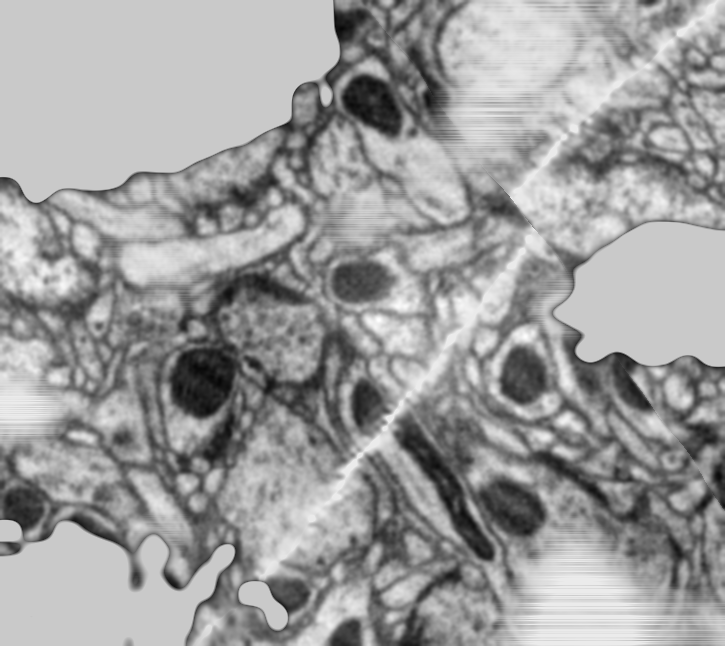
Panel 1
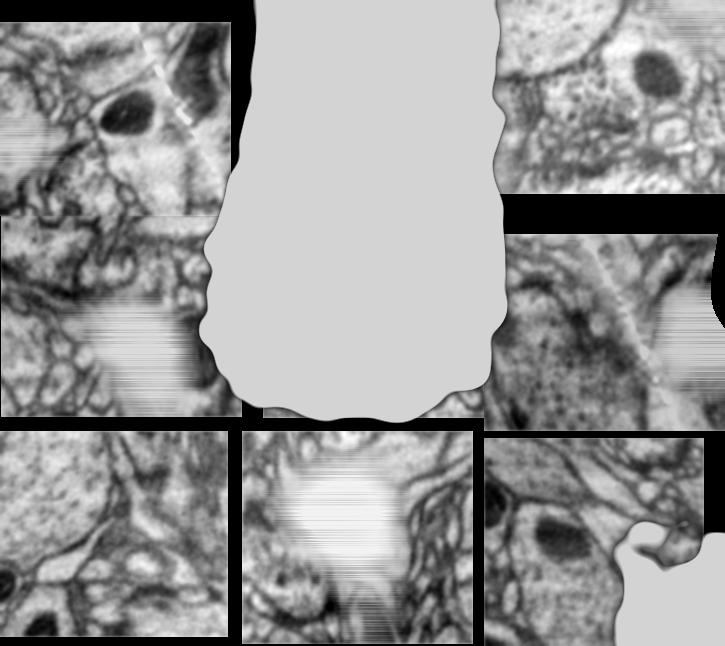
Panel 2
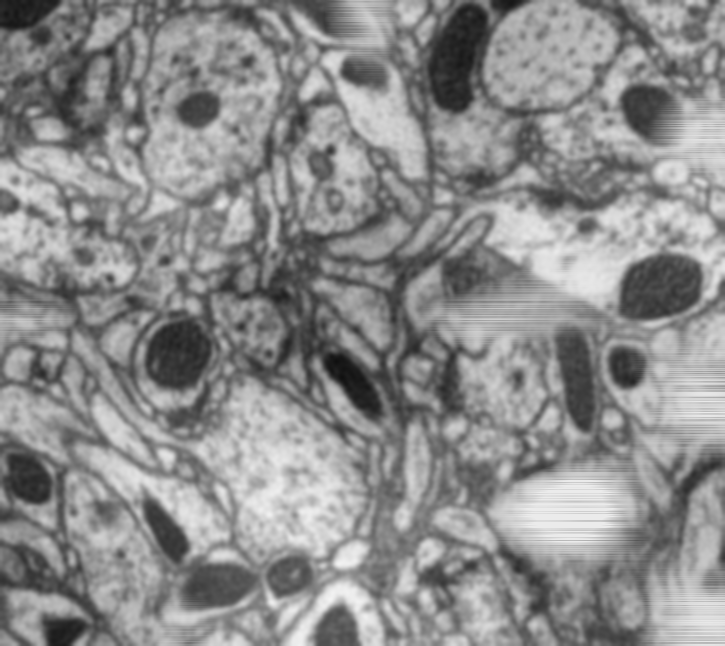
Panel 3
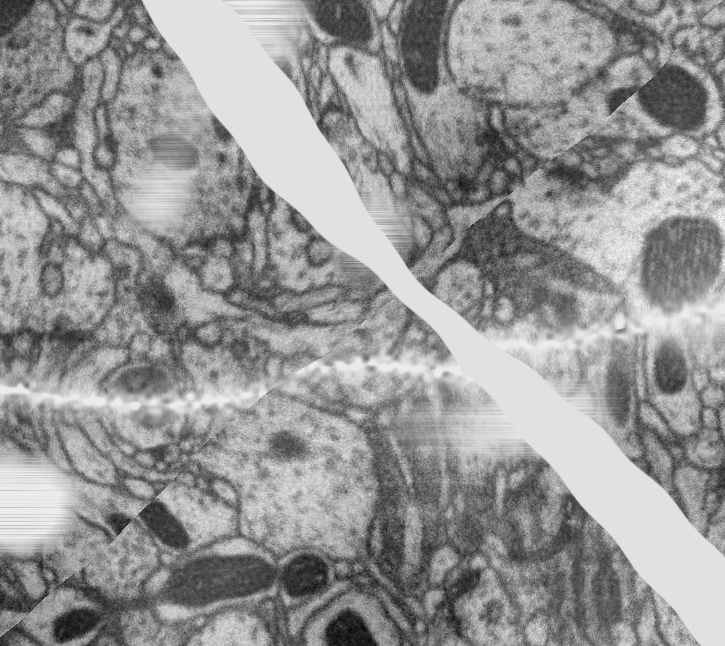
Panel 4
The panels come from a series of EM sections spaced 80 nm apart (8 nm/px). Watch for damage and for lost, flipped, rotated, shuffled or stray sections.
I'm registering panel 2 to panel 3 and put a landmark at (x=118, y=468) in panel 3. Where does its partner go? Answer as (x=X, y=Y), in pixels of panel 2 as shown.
(x=581, y=501)

